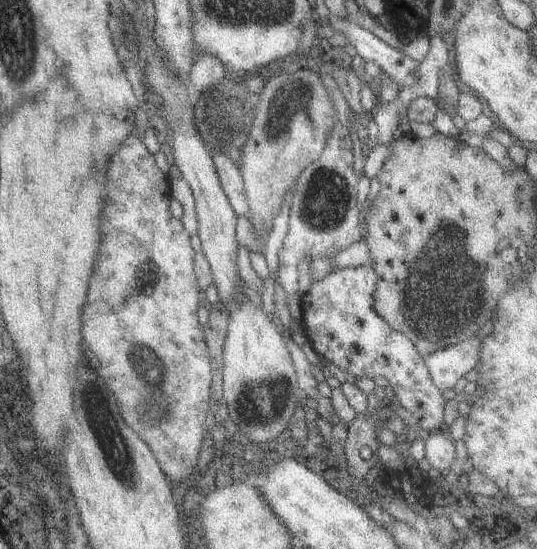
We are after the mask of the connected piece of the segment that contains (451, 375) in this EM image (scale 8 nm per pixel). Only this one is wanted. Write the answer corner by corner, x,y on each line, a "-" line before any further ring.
473,336
461,343
421,356
435,389
443,392
457,387
463,376
476,365
480,341
477,336

